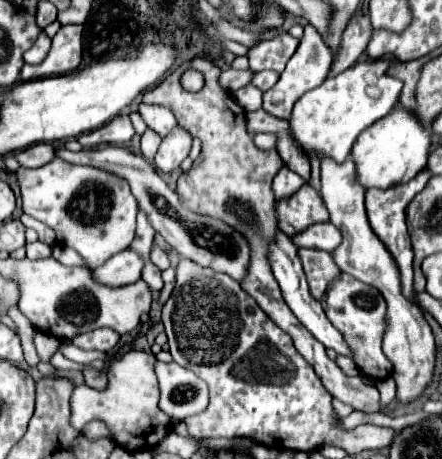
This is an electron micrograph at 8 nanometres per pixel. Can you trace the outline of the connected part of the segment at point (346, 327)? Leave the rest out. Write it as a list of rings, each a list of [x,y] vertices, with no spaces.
[[[341,273],[337,279],[333,279],[333,283],[329,283],[325,293],[325,303],[321,305],[329,321],[343,333],[347,345],[353,349],[353,355],[361,373],[365,373],[373,381],[387,379],[393,367],[389,365],[389,359],[381,351],[381,337],[385,331],[385,309],[387,309],[381,293],[375,287],[363,285],[351,275]]]

